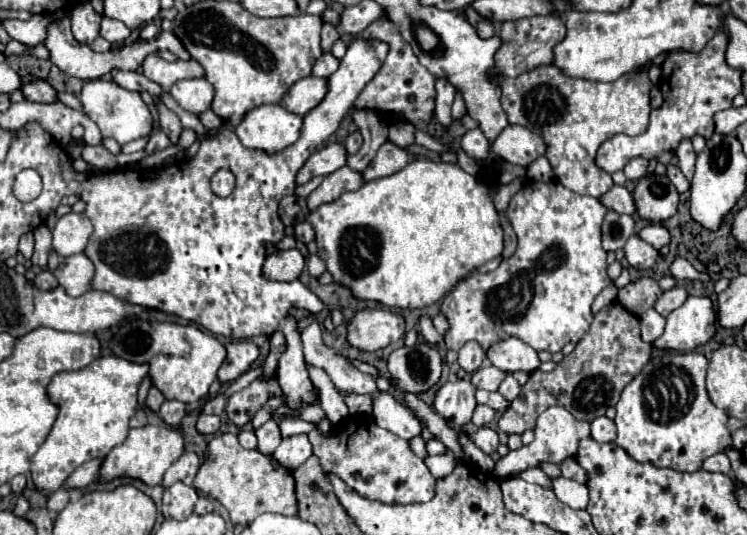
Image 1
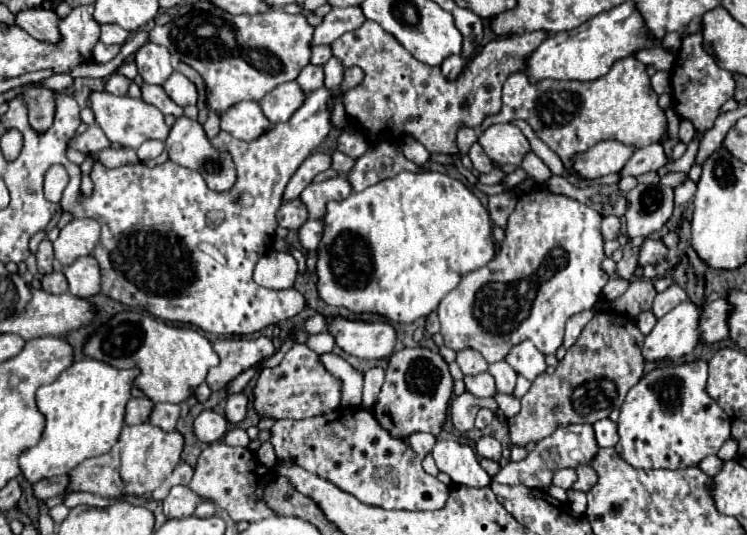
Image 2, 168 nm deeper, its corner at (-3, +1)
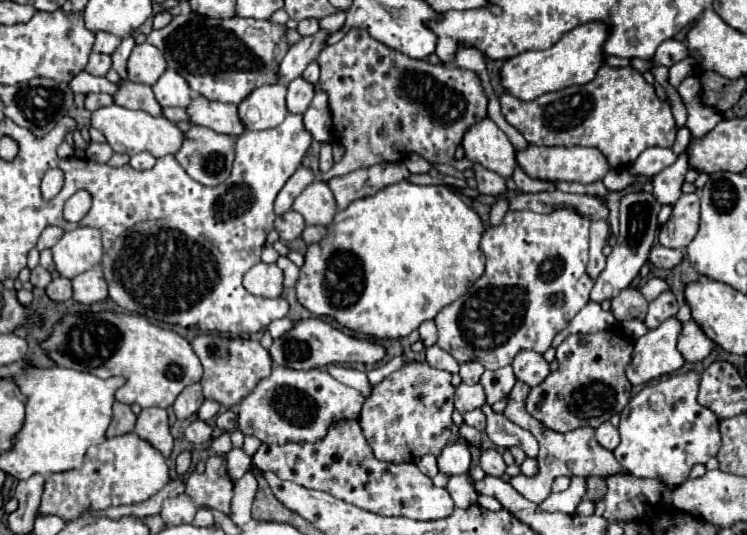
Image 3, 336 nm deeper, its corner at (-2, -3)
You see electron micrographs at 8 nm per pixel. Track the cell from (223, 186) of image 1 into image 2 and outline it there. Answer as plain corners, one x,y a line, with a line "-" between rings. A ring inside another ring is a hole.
181,116
175,126
171,128
171,134
169,138
165,140
165,150
169,154
169,158
175,162
175,164
181,164
185,168
191,168
195,172
199,172
203,176
203,180
207,182
207,186
211,190
217,190
217,192
223,192
223,190
229,190
235,180
237,180
237,174
235,174
235,164
231,160
231,154
227,152
221,152
221,150
215,150
203,130
203,126
197,122
197,120
189,120
185,116

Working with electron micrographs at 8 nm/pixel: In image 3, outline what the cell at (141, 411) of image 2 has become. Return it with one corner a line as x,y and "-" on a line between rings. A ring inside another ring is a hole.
116,402
116,404
114,404
112,424
110,424
110,428
108,428
108,438
132,432
132,430
134,430
134,426
136,426
136,418
138,418
138,416
130,410
130,406
128,406
128,404

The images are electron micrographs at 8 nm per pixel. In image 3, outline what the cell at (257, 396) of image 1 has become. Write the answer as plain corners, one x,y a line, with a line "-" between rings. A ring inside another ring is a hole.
226,408
216,416
216,426
222,430
234,430
236,428
236,412

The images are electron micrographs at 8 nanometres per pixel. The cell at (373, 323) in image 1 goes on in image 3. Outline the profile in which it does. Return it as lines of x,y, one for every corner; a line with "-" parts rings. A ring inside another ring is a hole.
308,318
308,320
296,322
296,326
288,334
274,340
274,344
268,352
274,360
274,364
288,366
294,370
324,368
326,364
344,364
344,362
348,362
348,364
362,362
366,366
374,366
386,358
386,348
380,342
370,342
366,338
350,336
320,318

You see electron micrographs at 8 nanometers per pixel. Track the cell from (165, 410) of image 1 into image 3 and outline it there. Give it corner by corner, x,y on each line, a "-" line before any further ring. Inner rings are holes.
144,408
138,414
134,432
148,440
156,450
160,450
166,458
172,452
172,434
168,424
168,412
164,408

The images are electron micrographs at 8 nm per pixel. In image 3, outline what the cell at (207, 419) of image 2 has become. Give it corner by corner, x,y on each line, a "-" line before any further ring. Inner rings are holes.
194,420
194,422
186,428
184,436
186,436
186,440
192,442
192,444
208,444
208,442
212,440
212,432
214,432
214,428
212,428
210,424
206,424
204,420

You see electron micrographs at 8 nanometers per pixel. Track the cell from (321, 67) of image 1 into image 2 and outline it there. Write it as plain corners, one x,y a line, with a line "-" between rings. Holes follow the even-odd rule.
307,64
307,66
299,72
297,84
299,84
299,88
301,88
305,94
311,94
311,92
319,90
319,88
323,86
323,68
321,68
321,66

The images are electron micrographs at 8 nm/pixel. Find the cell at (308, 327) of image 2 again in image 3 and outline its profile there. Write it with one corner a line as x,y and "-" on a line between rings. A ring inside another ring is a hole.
280,318
268,326
268,332
272,334
272,338
280,338
280,336
288,334
292,328
294,328
294,322
290,318

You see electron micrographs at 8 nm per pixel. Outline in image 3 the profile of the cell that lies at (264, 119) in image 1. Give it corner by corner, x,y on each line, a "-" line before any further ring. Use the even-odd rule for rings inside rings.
194,96
188,106
188,114
192,124
200,124
212,128
218,134
240,136
244,132
242,120
238,118
238,106
230,106
224,102
210,102
202,96

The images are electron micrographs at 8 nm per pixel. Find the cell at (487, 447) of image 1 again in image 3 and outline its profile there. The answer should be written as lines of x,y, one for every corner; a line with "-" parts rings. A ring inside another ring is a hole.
482,450
480,452
480,466
490,476
502,476
506,470
506,464
496,450

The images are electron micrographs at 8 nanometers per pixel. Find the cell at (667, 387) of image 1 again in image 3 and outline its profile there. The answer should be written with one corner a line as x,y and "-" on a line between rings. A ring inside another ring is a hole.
686,372
662,378
658,384
646,384
620,412
620,444
614,450
616,460
638,478
658,478
670,486
680,486
692,466
706,464
718,454
722,436
716,414
698,404
696,394
700,374

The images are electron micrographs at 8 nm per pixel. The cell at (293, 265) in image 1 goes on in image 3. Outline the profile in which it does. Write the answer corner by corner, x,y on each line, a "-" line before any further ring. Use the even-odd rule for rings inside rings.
256,264
250,268
244,276
244,288
250,294
264,296
264,298
278,298
282,294
282,282
284,272
278,268
278,264

